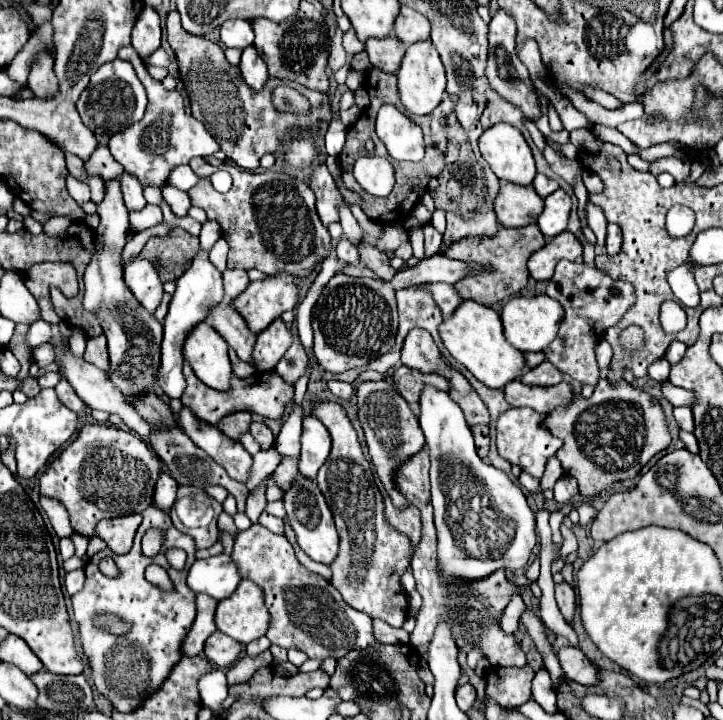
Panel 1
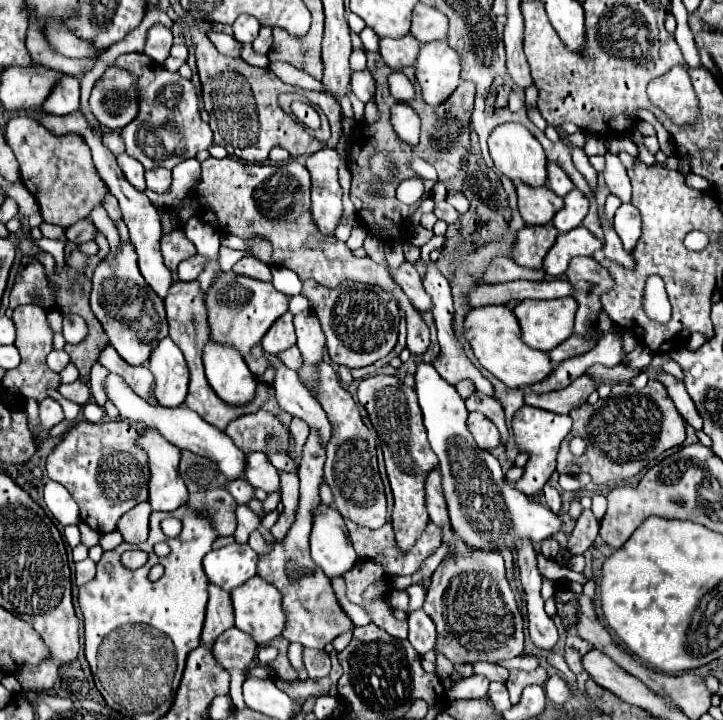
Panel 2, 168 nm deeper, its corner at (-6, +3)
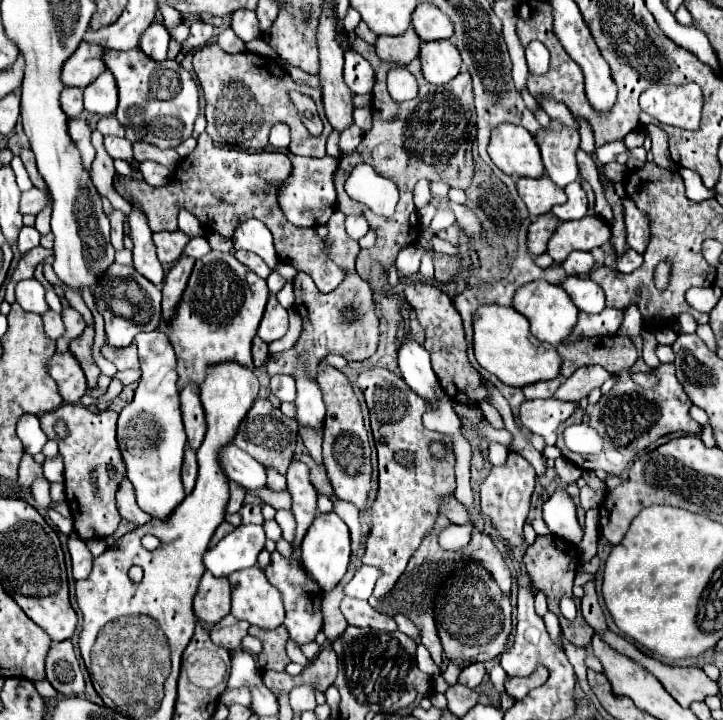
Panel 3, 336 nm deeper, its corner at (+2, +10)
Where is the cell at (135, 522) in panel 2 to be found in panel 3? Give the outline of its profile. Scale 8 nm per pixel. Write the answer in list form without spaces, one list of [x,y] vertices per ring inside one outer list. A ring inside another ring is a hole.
[[[122,480],[120,486],[118,486],[118,492],[116,492],[116,504],[118,504],[118,512],[122,518],[130,520],[130,522],[136,522],[136,524],[146,524],[152,520],[150,514],[146,514],[144,510],[138,508],[136,504],[136,496],[134,496],[134,490],[132,490],[132,484],[128,480]]]

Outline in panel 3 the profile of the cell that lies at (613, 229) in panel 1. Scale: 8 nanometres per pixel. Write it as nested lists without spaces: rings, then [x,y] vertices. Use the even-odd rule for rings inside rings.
[[[624,198],[624,222],[628,230],[628,246],[642,254],[650,240],[650,220],[630,198]]]

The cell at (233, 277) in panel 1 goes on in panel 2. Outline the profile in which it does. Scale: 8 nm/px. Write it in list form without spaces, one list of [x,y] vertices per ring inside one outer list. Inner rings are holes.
[[[242,257],[232,267],[232,273],[244,275],[244,277],[250,277],[250,279],[258,279],[258,281],[270,281],[272,279],[270,267],[266,263],[262,263],[260,259],[256,259],[256,257]]]

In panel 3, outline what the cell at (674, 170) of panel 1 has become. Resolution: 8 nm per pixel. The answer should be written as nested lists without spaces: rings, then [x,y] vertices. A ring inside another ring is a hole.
[[[643,129],[634,130],[634,132],[630,132],[626,138],[624,138],[624,144],[628,146],[628,148],[636,148],[636,146],[643,146],[644,140],[646,137],[646,133]]]

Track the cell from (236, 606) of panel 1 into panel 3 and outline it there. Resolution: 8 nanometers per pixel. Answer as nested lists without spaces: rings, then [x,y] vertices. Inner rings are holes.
[[[254,566],[228,576],[232,584],[232,614],[264,630],[274,630],[284,622],[280,592]]]

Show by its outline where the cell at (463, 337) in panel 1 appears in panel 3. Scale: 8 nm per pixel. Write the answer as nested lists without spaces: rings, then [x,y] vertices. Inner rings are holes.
[[[488,304],[474,316],[474,354],[482,368],[496,374],[508,386],[528,386],[542,380],[554,380],[560,374],[562,358],[548,342],[540,342],[530,334],[528,318],[512,306]]]

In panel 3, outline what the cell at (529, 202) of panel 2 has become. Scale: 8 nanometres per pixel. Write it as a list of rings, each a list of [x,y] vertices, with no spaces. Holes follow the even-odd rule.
[[[546,174],[540,178],[520,178],[516,184],[518,194],[526,202],[532,216],[546,214],[552,210],[552,206],[566,202],[564,188],[556,186]]]

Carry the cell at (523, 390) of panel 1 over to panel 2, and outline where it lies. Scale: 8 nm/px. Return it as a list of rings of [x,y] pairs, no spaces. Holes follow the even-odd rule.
[[[582,375],[576,381],[572,381],[568,387],[550,391],[550,393],[534,393],[528,387],[524,387],[524,403],[532,407],[540,407],[558,415],[568,415],[578,405],[584,405],[588,395],[594,391],[594,381],[590,375]]]

